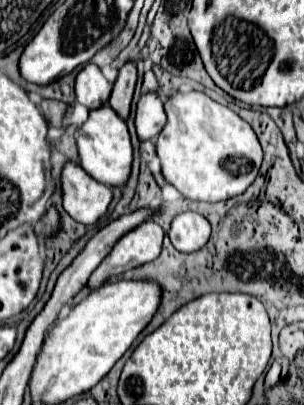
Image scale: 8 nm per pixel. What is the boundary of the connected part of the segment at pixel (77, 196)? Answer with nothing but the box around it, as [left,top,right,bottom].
[61,162,113,224]

